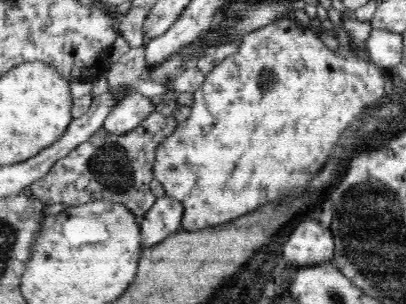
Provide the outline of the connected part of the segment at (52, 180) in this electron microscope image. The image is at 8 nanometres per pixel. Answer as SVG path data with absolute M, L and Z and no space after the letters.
M154 109L140 123L137 129L128 131L126 134L113 134L106 131L103 127L100 128L86 143L80 143L68 155L58 159L42 179L31 183L29 186L33 192L32 195L45 201L47 205L64 203L64 205L68 206L81 206L100 199L111 201L112 203L121 203L136 216L136 223L140 224L144 214L157 200L156 195L150 192L150 181L154 178L153 161L155 160L155 147L176 130L177 122L174 115L166 117Z

